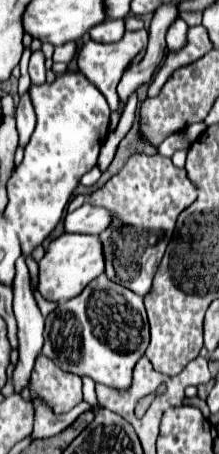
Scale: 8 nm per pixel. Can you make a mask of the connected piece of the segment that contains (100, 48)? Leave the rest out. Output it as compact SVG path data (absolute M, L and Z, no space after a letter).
M139 29L139 31L127 31L123 35L121 41L117 43L97 43L97 41L87 41L79 51L77 51L77 67L79 71L105 95L111 111L119 111L123 107L119 95L117 95L117 83L121 81L121 75L125 73L125 69L129 67L129 63L133 61L133 57L147 47L147 31Z

